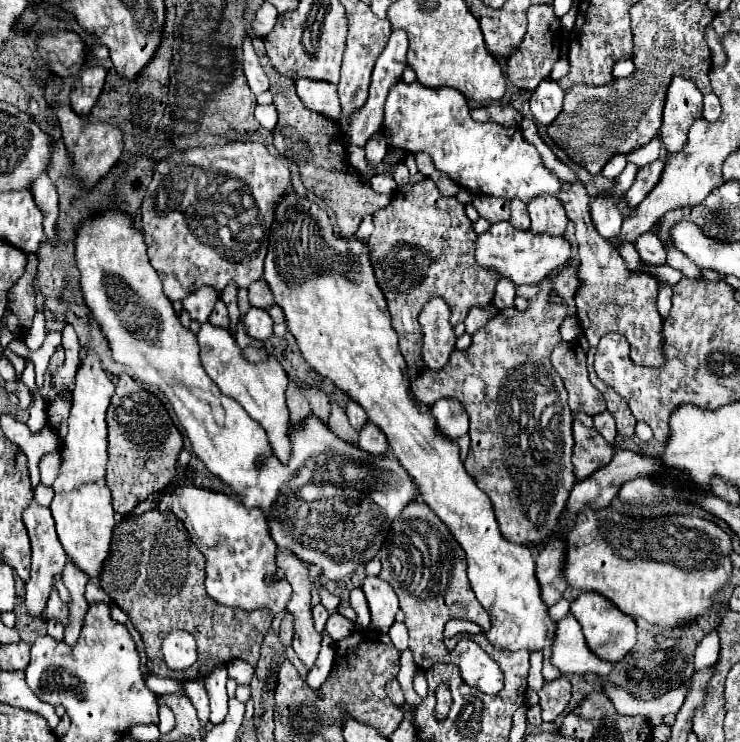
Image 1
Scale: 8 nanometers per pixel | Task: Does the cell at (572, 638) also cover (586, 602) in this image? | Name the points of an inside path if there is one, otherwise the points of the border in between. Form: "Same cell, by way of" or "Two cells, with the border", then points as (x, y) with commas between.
Two cells, with the border (571, 614), (581, 624), (587, 647), (597, 657), (614, 664)

